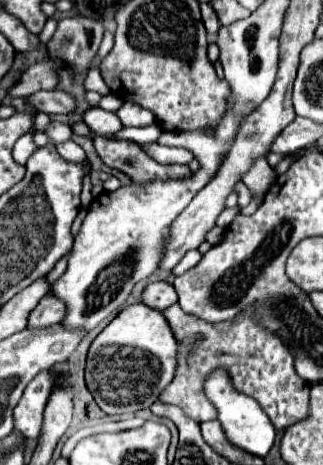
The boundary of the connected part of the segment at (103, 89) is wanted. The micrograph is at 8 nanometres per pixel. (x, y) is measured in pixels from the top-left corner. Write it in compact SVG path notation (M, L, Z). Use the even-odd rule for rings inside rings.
M94 67L94 69L88 71L88 75L86 75L86 89L88 91L98 91L98 93L110 93L110 89L104 83L102 73L100 73L98 67Z

